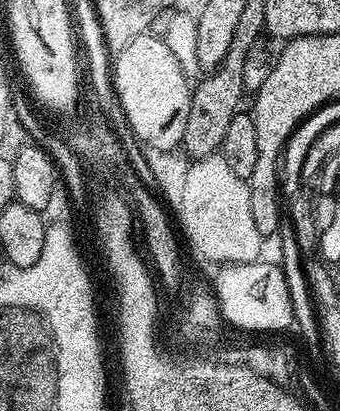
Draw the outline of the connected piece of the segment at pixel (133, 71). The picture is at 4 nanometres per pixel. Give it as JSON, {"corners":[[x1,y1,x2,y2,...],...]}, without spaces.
{"corners":[[153,35,134,38,124,49,114,53,115,92,127,124,139,144,157,146,159,151,175,152,182,145,185,122,189,122,193,84,182,72,181,62,173,56,165,40]]}

